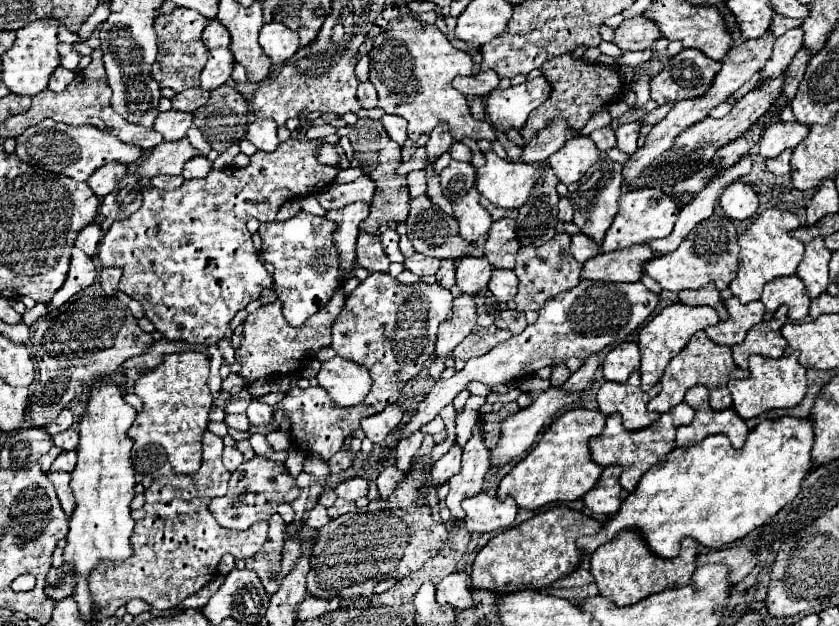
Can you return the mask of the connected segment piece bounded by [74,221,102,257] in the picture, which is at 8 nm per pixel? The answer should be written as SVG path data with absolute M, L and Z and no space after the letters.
M94 221L92 225L86 225L84 229L80 229L80 233L78 233L74 245L76 245L78 249L82 249L86 255L94 257L96 251L98 251L96 245L98 245L100 237L102 237L102 233L100 233L100 225Z

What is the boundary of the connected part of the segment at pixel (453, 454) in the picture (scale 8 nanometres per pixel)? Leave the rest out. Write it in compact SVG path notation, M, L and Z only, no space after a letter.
M452 443L450 451L434 463L432 483L434 485L442 485L446 479L456 475L460 471L460 457L462 457L462 447L458 443Z

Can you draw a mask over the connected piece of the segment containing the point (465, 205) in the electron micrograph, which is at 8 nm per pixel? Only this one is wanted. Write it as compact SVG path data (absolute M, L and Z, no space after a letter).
M476 185L460 199L456 199L452 203L454 209L454 217L460 221L460 235L466 241L478 241L480 237L484 237L492 225L492 217L488 215L488 211L484 207L480 207L478 203L478 189Z

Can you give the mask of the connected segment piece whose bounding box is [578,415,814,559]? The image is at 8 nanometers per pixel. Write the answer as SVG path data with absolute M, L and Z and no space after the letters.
M780 417L780 419L764 419L758 423L750 433L742 449L734 449L724 435L710 435L698 445L692 447L680 447L672 449L666 455L666 461L654 465L654 469L648 469L648 473L640 479L636 491L632 491L626 501L622 503L620 511L602 527L602 531L594 537L580 537L578 547L586 549L586 557L600 547L600 543L608 543L618 535L618 531L636 527L648 547L664 559L672 559L678 555L680 541L684 537L692 537L698 543L718 549L726 543L732 543L736 539L746 537L750 531L766 523L770 517L774 517L788 501L794 501L796 495L802 489L804 477L812 469L812 445L814 445L814 421L810 417L798 419L798 417Z

